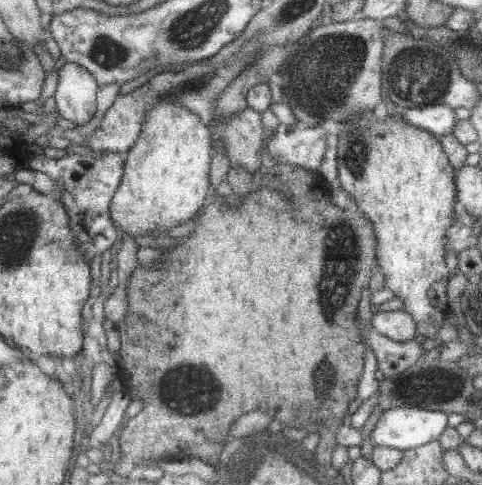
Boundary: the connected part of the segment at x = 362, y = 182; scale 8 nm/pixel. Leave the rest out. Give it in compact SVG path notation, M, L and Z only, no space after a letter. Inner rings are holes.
M354 112L349 117L345 117L342 121L346 125L346 131L340 132L336 137L337 143L337 179L339 186L352 198L352 207L360 215L364 216L371 223L371 231L373 231L375 239L375 264L379 267L379 271L384 276L384 285L388 288L394 297L398 297L402 301L402 309L412 316L416 333L426 337L426 344L437 348L439 346L437 333L440 326L443 324L443 315L448 311L447 297L445 291L447 279L451 277L450 270L444 263L445 250L447 245L445 233L452 223L453 205L456 202L455 187L453 177L454 169L448 163L446 154L442 151L442 146L438 142L437 137L432 136L428 132L418 130L408 124L404 124L401 118L395 114L385 119L375 118L371 112Z

